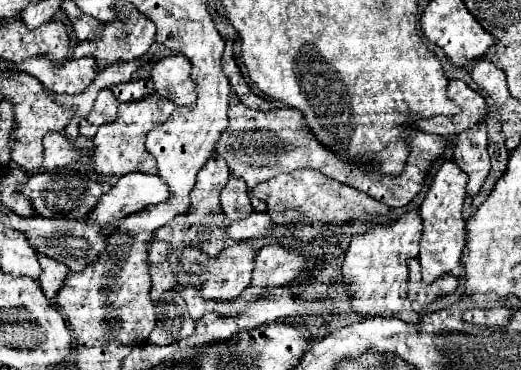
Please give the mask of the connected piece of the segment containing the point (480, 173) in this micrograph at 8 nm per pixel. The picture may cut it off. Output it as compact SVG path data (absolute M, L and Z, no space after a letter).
M476 127L476 131L464 131L464 135L456 135L454 161L468 175L468 197L476 197L490 171L486 127Z

